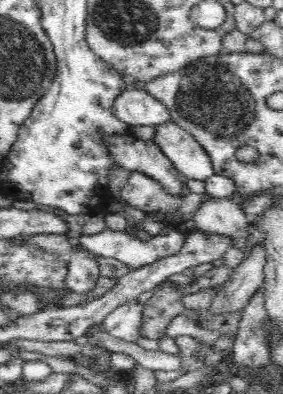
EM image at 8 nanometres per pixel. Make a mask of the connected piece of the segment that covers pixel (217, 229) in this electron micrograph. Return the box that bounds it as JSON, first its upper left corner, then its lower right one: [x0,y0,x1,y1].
[190,194,252,250]

